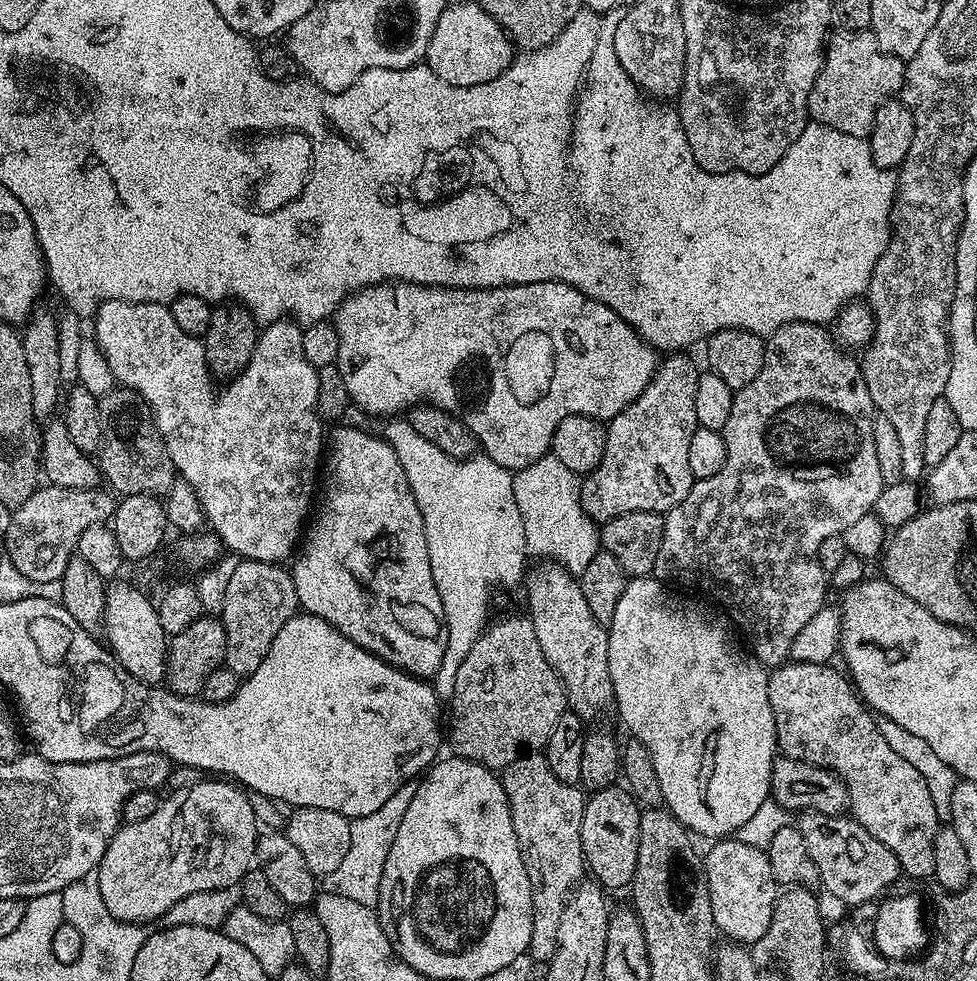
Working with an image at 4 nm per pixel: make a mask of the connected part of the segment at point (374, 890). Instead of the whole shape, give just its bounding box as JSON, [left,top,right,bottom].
[321,780,419,907]

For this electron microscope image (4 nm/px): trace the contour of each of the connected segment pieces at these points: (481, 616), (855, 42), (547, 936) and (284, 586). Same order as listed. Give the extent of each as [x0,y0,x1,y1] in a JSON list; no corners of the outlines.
[[390,431,530,702],[808,30,906,138],[500,752,586,962],[222,559,298,678]]

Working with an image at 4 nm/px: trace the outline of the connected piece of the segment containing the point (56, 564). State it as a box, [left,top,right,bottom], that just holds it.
[4,487,116,582]

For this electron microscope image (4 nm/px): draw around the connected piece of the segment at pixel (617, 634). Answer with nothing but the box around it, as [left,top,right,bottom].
[607,574,778,842]

